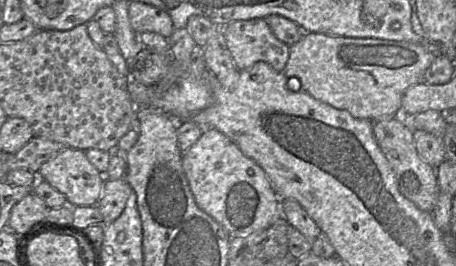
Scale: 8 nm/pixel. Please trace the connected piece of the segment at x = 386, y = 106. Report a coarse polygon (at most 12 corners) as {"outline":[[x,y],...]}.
{"outline":[[303,32],[282,73],[357,119],[402,115],[421,44]]}

